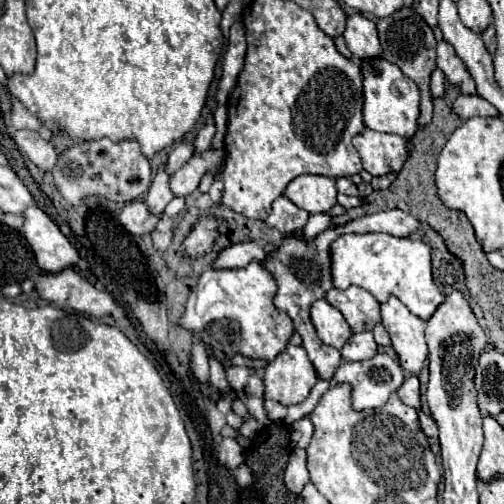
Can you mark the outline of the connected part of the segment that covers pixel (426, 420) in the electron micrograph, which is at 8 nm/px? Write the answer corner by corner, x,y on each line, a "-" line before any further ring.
422,411
418,413
420,415
420,425
422,425
422,431
428,435
428,437
438,437
438,427
434,423
434,419
430,415
424,415

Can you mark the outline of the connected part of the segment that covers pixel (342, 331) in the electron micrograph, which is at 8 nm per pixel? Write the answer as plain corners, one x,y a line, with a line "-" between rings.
322,299
322,301
312,303
310,315
312,315
312,323
316,327
318,337
326,345
330,345
334,349
344,347
344,343
352,335
352,329
348,327
348,323
346,323
344,315
340,315
340,311
336,311
328,301

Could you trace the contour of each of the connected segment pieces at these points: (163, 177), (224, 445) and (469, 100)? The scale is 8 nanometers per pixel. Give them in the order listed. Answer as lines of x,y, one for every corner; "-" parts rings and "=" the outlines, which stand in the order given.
162,163
158,167
158,173
156,173
154,181
152,181
152,187
150,187
148,195
146,195
146,203
148,203
152,213
162,213
164,207
172,201
174,195
170,191
168,183
170,183
170,175
166,173
166,163
=
222,437
220,441
220,451
218,451
218,461
226,467
226,469
236,469
240,463
244,463
244,455
242,455
242,447
238,445
236,439
230,437
=
458,95
454,101
454,111
466,121
470,117
490,117
490,115
498,115
496,109
484,101
480,95

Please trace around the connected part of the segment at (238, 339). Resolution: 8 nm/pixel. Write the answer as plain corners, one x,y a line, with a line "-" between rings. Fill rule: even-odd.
252,261
242,269
204,269
194,285
194,295
190,293
188,297
186,313
178,325
188,331
200,331
202,339
212,349
230,357
240,353
246,357
272,361
280,351
284,351
294,331
292,319
272,305
274,293
276,283
264,263
-
210,327
214,331
206,333

